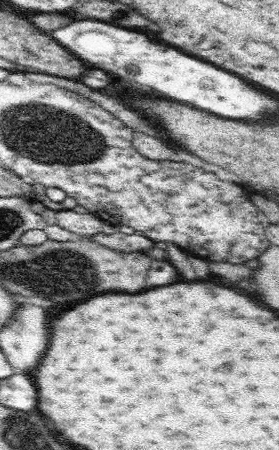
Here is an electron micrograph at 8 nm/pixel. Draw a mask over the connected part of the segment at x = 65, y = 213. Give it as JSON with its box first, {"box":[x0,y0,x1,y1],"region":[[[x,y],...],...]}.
{"box":[57,210,119,237],"region":[[[62,210],[57,212],[57,224],[73,234],[85,237],[96,233],[117,233],[119,227],[101,220],[91,213],[75,213],[73,210]]]}

